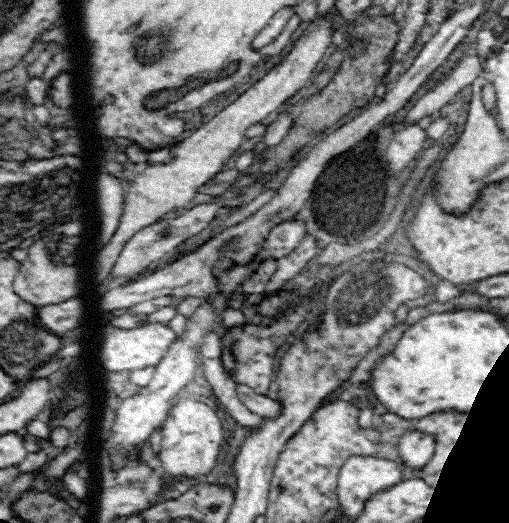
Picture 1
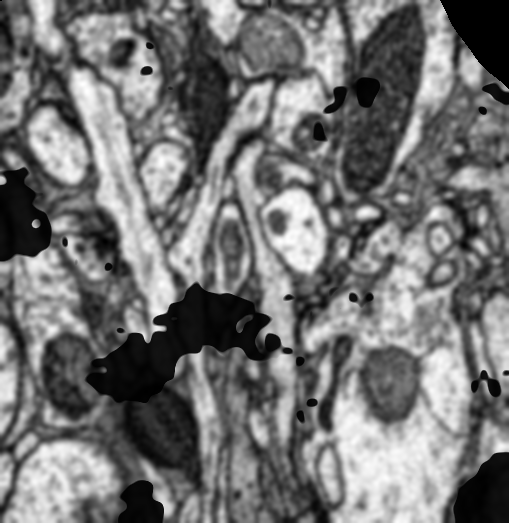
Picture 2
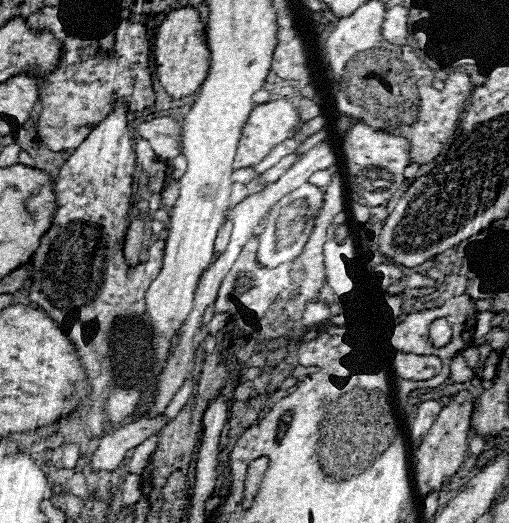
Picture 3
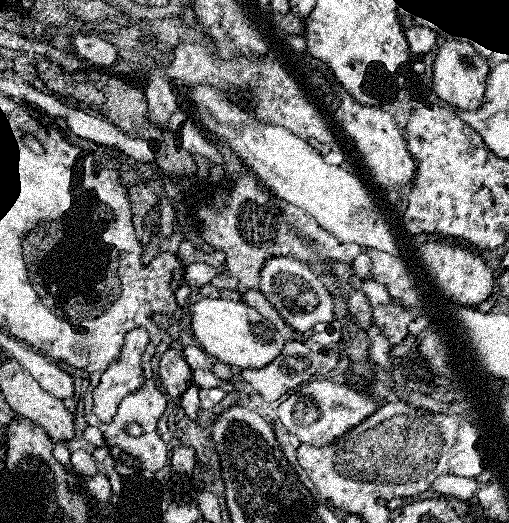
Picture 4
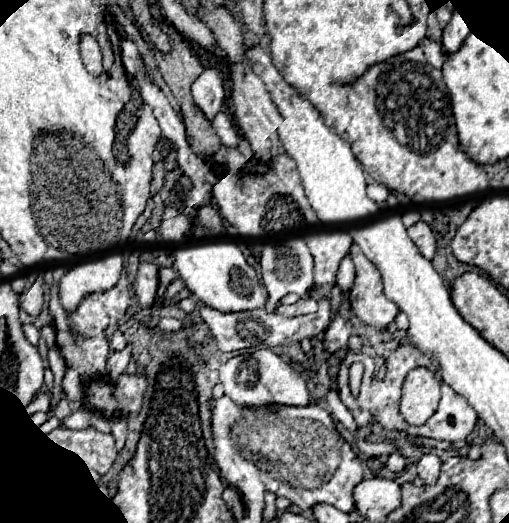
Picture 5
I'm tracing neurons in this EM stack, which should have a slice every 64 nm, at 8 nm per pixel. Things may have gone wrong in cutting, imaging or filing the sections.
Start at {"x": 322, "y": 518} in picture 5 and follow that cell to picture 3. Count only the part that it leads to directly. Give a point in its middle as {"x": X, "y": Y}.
{"x": 396, "y": 26}

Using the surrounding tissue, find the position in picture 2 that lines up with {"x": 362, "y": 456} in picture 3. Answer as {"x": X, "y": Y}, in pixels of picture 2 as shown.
{"x": 408, "y": 405}

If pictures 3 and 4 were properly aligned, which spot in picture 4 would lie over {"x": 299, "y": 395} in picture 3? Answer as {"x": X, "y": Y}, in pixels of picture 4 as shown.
{"x": 130, "y": 237}

